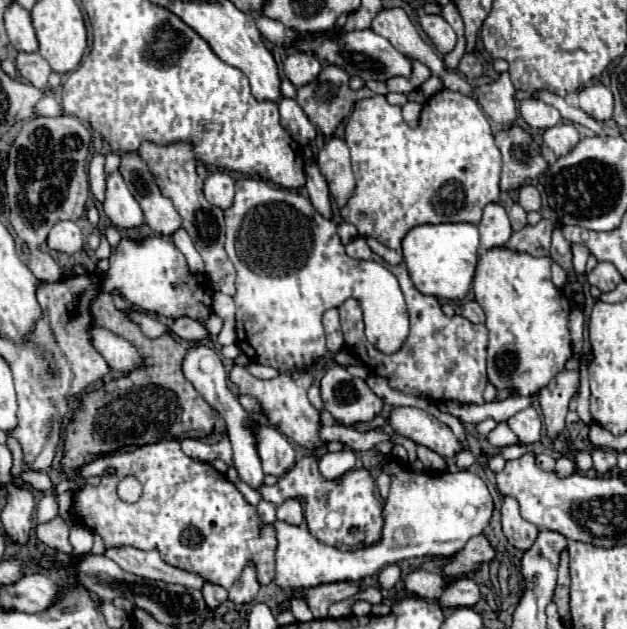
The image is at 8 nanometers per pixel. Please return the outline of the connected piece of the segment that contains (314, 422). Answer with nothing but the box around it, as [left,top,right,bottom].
[231,365,323,449]

